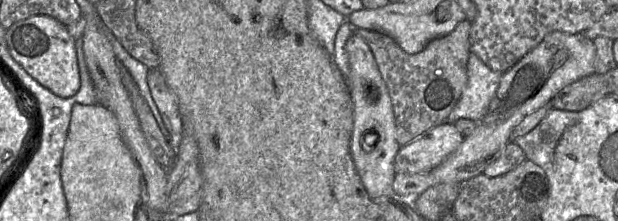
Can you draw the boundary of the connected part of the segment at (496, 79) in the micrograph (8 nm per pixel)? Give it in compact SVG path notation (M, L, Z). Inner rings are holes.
M470 53L467 75L466 87L445 123L455 123L460 118L476 123L481 120L495 96L503 73L492 71L475 54Z

